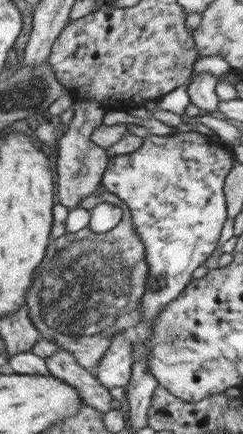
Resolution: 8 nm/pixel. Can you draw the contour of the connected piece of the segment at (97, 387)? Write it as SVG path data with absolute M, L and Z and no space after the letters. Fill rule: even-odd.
M59 350L46 359L51 375L73 385L83 397L84 403L103 414L112 410L113 395L109 387L98 381L92 372L80 365L73 353Z

